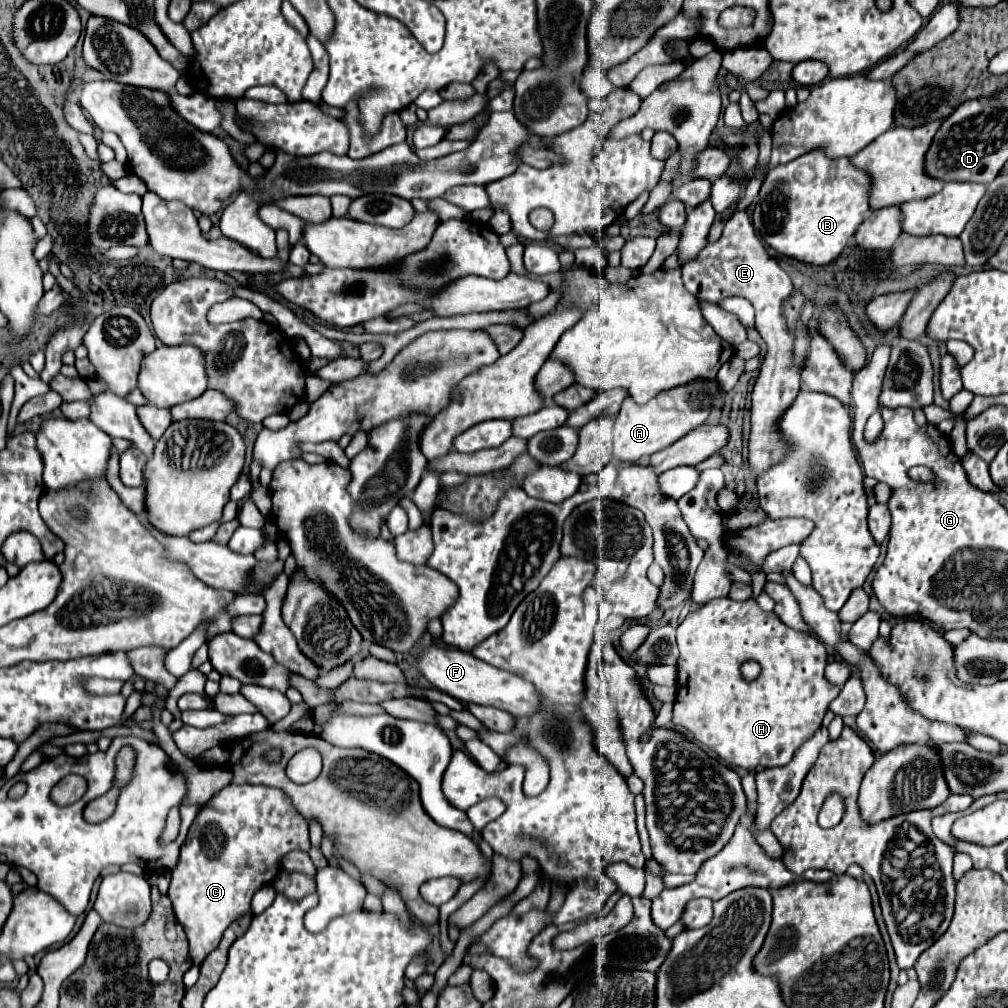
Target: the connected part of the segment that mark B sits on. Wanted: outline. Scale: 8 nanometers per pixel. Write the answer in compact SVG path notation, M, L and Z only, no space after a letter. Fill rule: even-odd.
M814 149L768 171L756 197L752 223L778 253L812 265L826 265L842 253L860 223L870 215L872 185L872 177L850 165L850 159L830 159L824 151ZM806 169L812 177L800 175Z

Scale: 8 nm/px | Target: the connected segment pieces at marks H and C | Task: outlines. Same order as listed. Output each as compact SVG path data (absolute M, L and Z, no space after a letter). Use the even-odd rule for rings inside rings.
M722 597L708 601L698 613L690 613L678 625L678 649L680 689L672 723L676 729L692 733L694 741L706 745L732 767L754 771L756 767L786 765L794 755L794 749L798 749L798 745L802 745L802 741L822 725L830 701L840 693L840 687L830 683L824 675L828 653L818 637L790 629L776 613L766 613L758 609L758 605L746 605L746 601ZM746 661L756 661L760 665L760 675L752 681L746 681L740 673L740 667Z
M230 785L230 787L224 787L222 791L218 791L198 813L198 817L194 819L194 825L190 827L188 831L188 837L180 849L180 859L176 863L176 867L172 869L172 883L170 883L170 889L168 889L168 897L174 905L174 915L178 919L178 923L184 927L186 935L188 935L188 941L190 941L190 955L192 955L192 961L196 965L200 965L204 961L204 957L218 947L220 943L220 937L222 933L226 931L226 927L236 921L242 913L248 913L250 911L250 901L252 901L252 895L262 887L262 885L268 885L274 881L274 877L278 875L280 871L280 857L294 851L294 849L300 849L300 851L308 851L310 849L310 839L308 839L308 821L296 811L296 807L292 805L290 797L282 791L282 789L262 789L266 785Z

